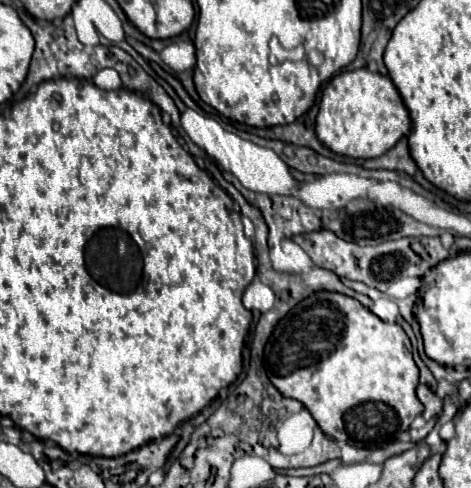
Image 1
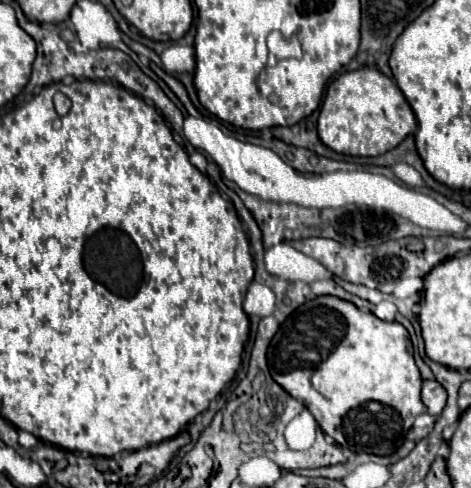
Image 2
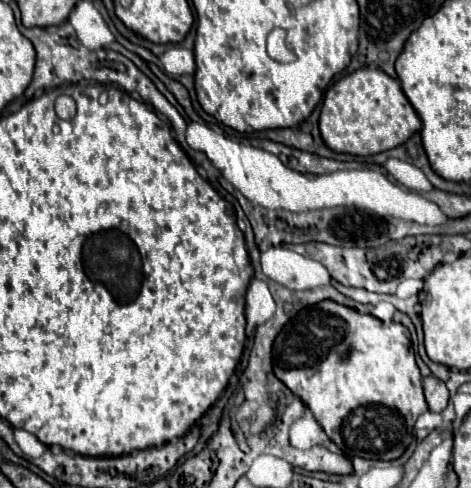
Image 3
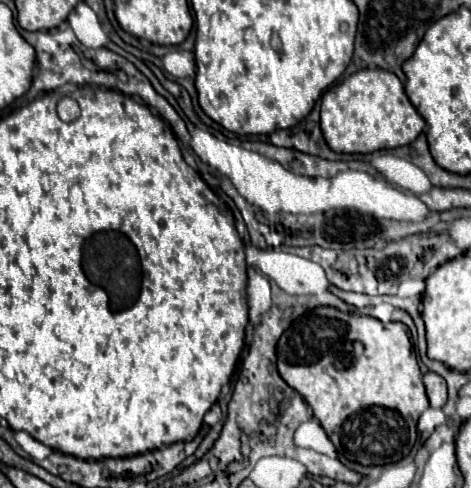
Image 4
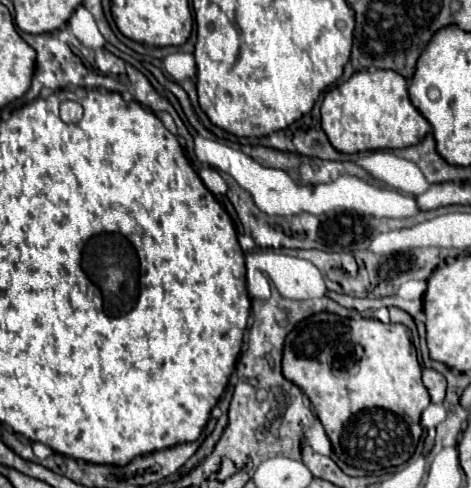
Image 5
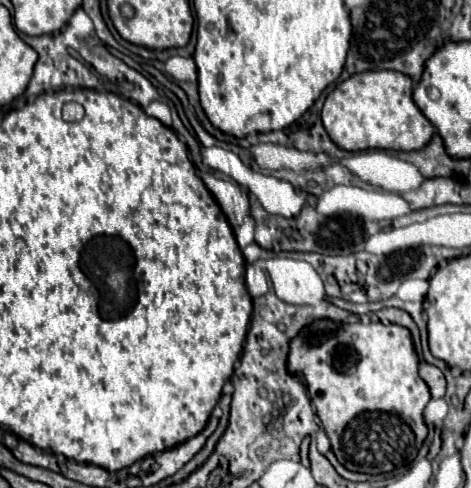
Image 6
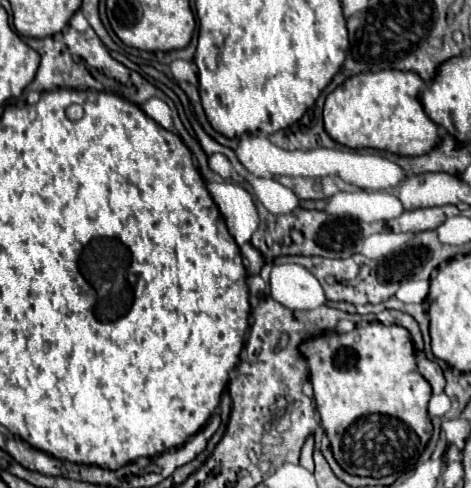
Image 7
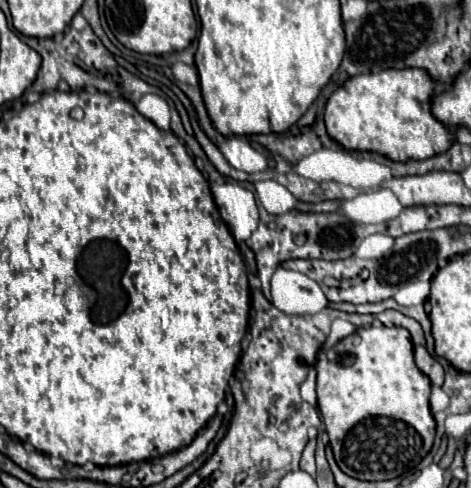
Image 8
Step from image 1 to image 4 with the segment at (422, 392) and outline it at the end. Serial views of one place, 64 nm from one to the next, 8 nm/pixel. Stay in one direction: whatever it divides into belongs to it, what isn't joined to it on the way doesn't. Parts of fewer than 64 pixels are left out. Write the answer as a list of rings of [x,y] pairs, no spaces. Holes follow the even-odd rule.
[[[428,372],[428,374],[424,374],[424,386],[426,386],[426,396],[430,400],[430,406],[442,408],[448,400],[448,390],[446,390],[444,378],[434,372]]]

